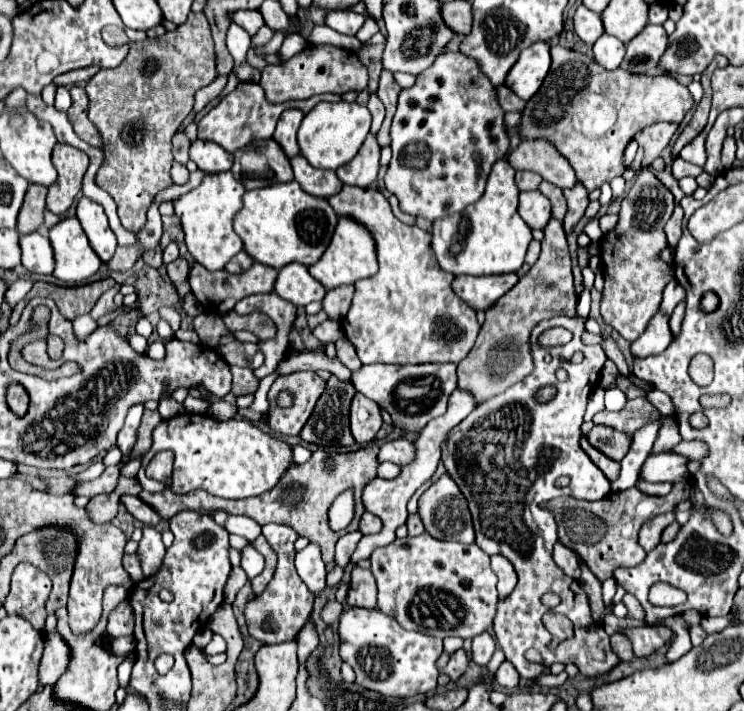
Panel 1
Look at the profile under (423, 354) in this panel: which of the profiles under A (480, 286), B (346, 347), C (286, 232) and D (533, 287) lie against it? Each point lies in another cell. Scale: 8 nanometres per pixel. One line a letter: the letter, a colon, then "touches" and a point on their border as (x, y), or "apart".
A: touches (461, 298)
B: touches (355, 349)
C: touches (332, 208)
D: touches (473, 345)

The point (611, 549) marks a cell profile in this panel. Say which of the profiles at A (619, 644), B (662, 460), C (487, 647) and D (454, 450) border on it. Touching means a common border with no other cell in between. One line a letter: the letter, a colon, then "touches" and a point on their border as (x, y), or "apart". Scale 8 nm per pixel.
A: apart
B: touches (680, 481)
C: apart
D: touches (567, 496)

